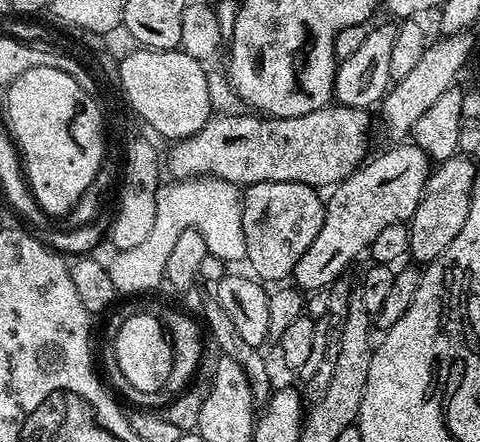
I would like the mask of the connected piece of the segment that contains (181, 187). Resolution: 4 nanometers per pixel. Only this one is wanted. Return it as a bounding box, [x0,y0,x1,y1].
[108,176,246,296]

